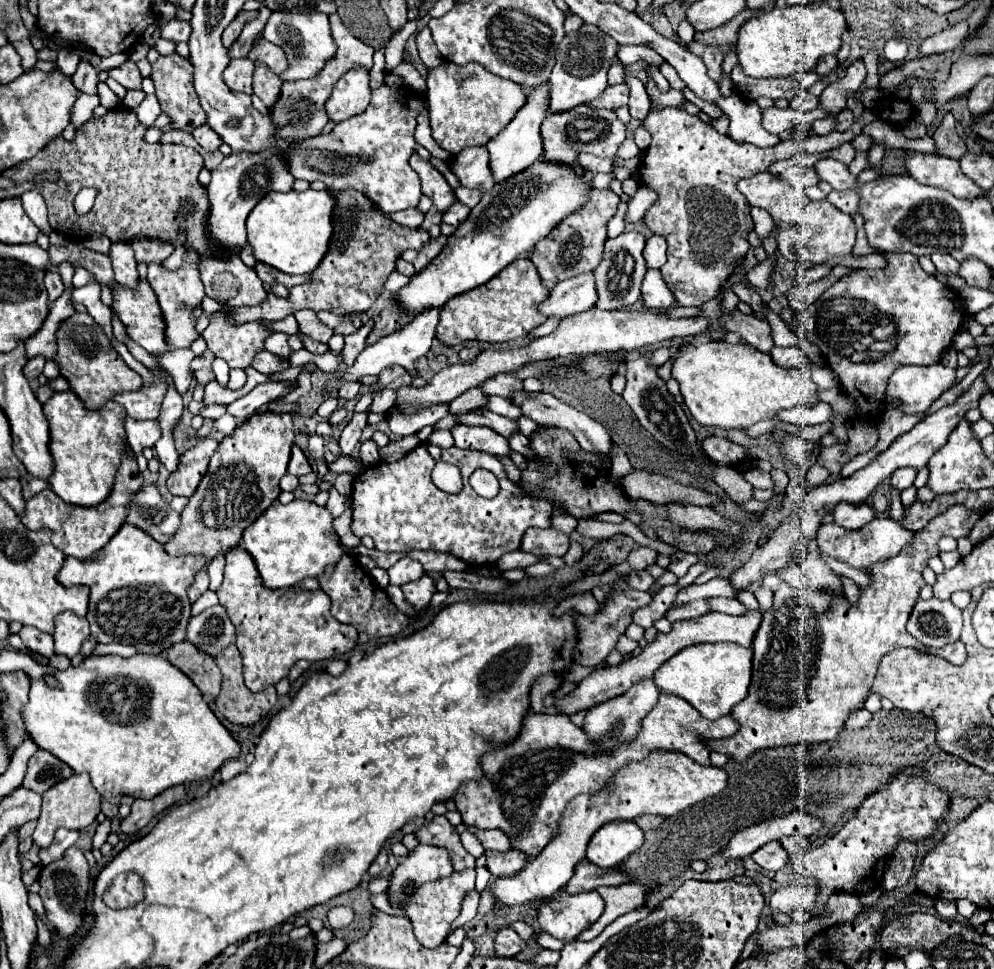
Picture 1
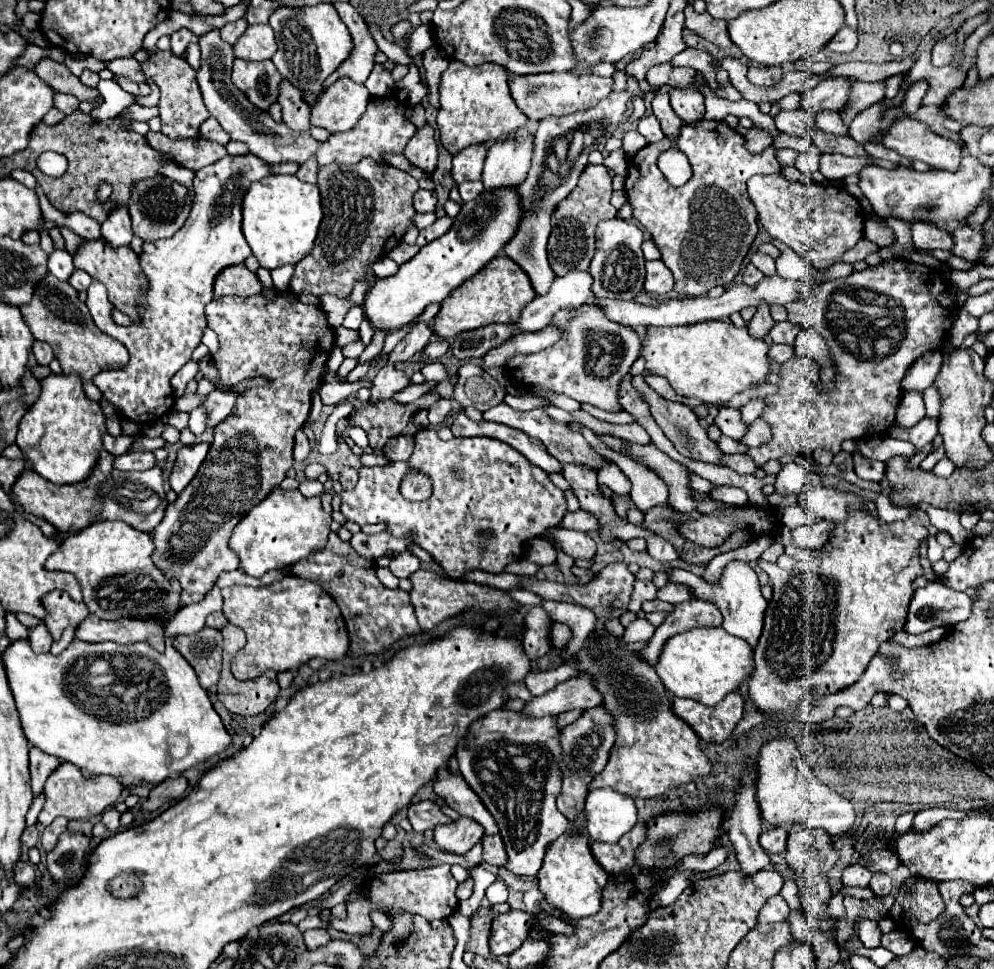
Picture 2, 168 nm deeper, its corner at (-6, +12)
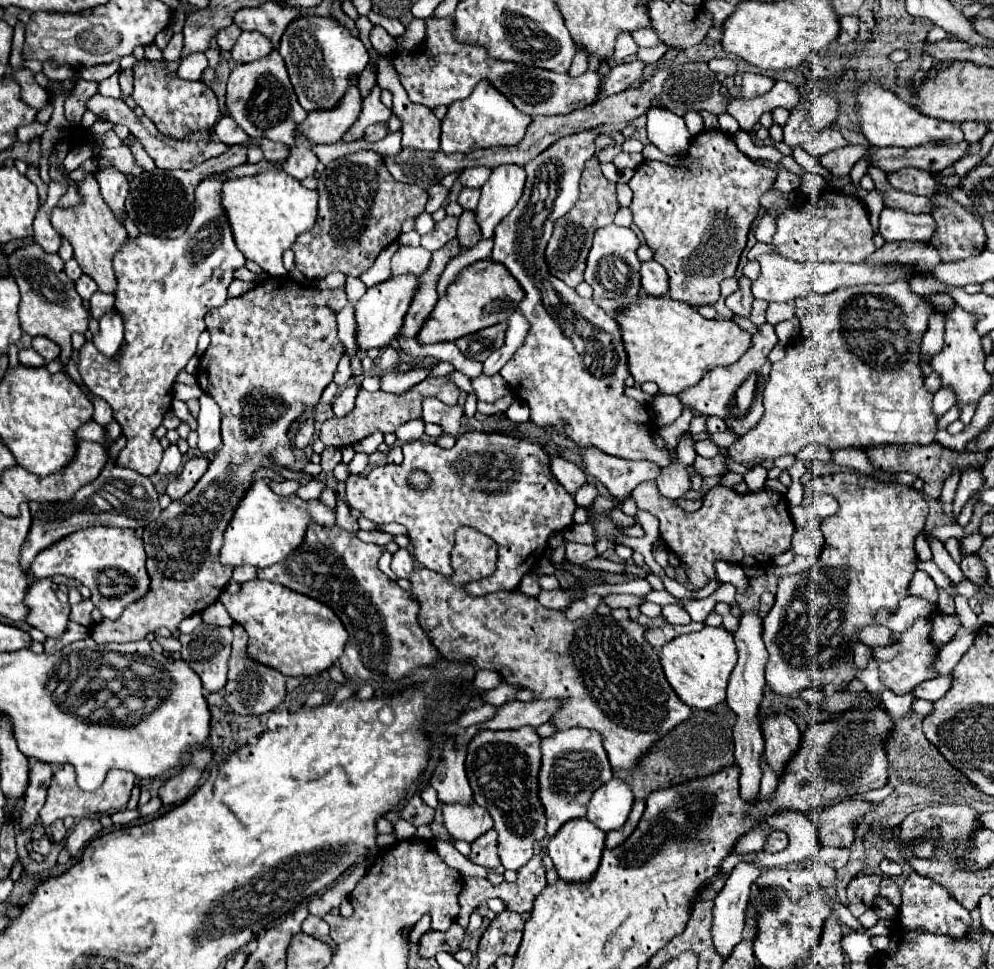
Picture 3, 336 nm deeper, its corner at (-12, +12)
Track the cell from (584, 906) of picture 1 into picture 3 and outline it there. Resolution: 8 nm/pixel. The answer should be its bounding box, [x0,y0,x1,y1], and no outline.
[548,818,606,882]

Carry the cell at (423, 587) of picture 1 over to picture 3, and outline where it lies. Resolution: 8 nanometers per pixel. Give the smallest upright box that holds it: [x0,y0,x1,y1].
[408,566,692,770]

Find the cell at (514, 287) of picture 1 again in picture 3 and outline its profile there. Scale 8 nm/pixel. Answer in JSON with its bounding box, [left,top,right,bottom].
[416,260,524,344]

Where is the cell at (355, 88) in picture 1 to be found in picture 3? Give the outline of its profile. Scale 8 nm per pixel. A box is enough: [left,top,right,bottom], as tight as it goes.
[296,86,362,144]

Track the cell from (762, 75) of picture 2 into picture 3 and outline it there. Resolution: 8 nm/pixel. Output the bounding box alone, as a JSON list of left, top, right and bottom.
[736,72,774,98]

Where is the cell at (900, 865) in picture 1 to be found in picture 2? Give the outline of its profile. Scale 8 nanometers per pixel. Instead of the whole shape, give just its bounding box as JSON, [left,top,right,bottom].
[912,808,964,832]

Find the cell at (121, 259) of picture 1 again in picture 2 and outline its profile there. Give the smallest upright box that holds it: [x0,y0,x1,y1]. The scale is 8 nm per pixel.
[102,208,134,248]

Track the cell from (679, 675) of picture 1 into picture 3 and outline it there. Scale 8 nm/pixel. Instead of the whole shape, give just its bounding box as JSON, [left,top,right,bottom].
[660,626,738,710]

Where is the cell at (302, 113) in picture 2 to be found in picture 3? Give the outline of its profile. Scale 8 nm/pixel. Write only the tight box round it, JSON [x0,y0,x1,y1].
[282,136,318,180]

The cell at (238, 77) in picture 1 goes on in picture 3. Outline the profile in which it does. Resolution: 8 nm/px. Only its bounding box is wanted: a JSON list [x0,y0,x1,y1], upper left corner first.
[226,50,306,146]

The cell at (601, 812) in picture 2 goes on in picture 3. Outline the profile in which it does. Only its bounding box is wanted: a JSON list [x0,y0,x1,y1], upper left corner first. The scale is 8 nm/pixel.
[586,778,634,832]

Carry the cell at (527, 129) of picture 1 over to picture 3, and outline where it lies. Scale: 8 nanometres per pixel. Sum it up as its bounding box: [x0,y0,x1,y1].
[476,166,526,238]

